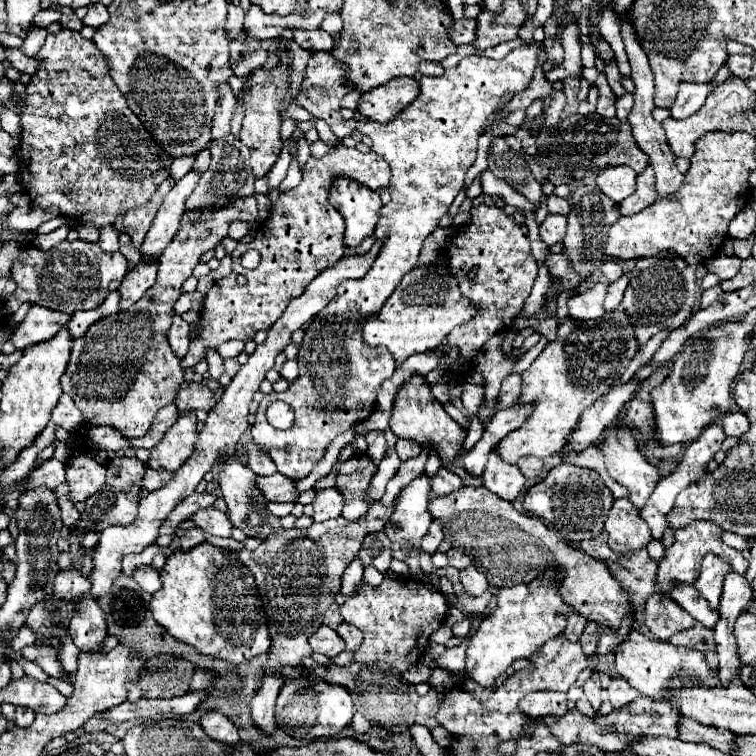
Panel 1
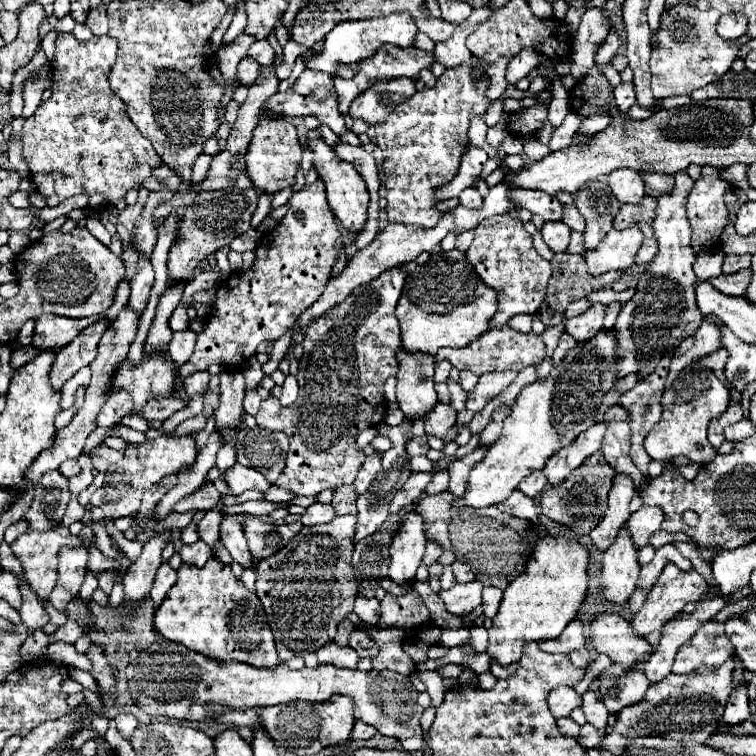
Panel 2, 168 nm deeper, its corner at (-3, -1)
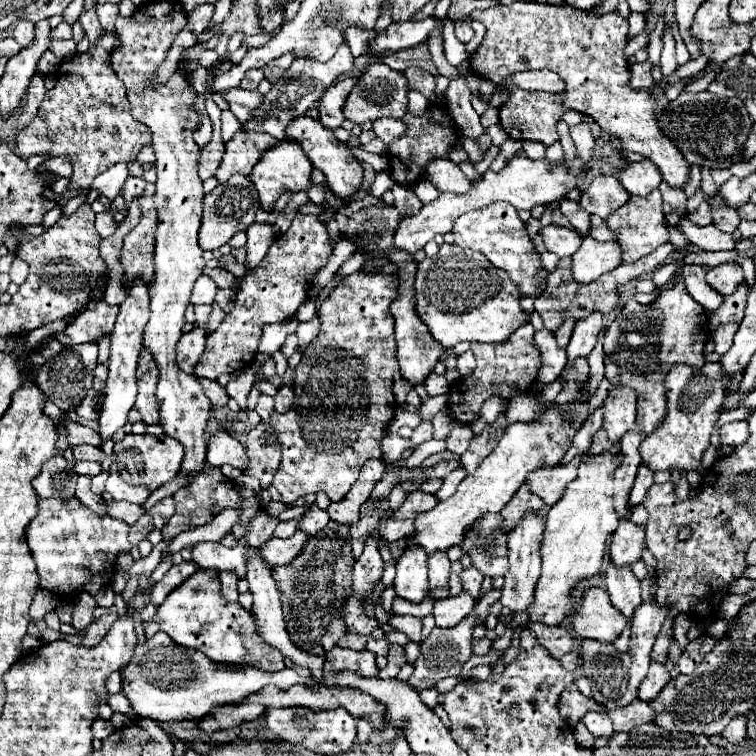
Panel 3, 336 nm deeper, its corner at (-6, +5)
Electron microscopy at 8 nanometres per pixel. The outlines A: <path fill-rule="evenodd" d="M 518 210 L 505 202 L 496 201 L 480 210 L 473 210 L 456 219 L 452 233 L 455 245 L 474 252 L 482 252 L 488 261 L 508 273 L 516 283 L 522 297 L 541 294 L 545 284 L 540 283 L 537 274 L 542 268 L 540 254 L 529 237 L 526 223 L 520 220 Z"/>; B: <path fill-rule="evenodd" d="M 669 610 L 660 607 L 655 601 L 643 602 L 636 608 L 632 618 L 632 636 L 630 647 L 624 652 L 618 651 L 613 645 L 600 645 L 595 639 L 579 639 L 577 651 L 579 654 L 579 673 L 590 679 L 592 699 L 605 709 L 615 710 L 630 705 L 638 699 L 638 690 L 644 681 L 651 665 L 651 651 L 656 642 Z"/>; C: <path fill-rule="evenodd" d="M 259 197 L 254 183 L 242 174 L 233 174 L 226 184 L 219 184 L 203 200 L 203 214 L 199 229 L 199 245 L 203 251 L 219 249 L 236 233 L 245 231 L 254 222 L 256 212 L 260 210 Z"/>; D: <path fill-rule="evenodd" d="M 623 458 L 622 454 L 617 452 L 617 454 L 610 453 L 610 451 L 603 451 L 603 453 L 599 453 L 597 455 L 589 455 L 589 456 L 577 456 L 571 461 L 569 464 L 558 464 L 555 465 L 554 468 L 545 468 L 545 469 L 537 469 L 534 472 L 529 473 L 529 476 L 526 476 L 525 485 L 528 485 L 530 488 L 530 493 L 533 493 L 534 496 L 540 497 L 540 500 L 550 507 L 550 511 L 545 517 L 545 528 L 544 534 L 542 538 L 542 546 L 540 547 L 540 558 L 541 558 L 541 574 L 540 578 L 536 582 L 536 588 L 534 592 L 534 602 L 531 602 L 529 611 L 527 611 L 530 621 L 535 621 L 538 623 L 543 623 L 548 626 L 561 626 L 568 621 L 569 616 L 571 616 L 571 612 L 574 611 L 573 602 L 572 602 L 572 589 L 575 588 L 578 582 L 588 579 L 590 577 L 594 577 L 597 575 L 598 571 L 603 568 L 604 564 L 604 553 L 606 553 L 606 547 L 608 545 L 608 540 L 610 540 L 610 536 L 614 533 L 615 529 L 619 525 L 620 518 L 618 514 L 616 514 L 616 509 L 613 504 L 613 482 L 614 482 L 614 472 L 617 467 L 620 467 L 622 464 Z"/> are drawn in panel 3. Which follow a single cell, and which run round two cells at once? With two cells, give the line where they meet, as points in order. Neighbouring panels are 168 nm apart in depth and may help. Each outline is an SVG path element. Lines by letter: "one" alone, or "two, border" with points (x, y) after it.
A: one
B: one
C: one
D: two, border (583, 456), (577, 464), (576, 475), (566, 485), (563, 495), (550, 507)

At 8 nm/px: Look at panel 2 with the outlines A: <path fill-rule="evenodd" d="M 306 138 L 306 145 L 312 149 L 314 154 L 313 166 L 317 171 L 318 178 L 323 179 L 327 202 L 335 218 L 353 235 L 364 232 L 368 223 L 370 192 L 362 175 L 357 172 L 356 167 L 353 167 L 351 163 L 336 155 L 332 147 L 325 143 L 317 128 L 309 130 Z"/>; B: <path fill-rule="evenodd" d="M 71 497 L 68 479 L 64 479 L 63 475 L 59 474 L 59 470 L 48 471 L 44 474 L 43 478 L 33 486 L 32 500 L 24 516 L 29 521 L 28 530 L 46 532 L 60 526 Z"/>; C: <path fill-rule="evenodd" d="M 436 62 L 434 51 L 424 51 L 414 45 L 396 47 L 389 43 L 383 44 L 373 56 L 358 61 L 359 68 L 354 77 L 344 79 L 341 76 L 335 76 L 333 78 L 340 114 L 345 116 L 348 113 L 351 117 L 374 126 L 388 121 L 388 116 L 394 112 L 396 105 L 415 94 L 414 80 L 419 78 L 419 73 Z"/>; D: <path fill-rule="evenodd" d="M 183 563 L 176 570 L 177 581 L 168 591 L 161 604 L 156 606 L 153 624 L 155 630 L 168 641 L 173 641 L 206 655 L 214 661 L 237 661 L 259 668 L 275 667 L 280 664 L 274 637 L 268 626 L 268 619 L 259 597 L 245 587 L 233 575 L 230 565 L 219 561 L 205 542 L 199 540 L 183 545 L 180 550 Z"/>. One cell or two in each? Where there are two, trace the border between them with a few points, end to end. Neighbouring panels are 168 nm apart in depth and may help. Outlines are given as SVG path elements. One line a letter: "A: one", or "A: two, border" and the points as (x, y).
A: one
B: one
C: two, border (413, 80), (410, 77), (397, 77), (375, 82), (350, 103), (348, 112)
D: two, border (213, 556), (202, 566), (183, 563)

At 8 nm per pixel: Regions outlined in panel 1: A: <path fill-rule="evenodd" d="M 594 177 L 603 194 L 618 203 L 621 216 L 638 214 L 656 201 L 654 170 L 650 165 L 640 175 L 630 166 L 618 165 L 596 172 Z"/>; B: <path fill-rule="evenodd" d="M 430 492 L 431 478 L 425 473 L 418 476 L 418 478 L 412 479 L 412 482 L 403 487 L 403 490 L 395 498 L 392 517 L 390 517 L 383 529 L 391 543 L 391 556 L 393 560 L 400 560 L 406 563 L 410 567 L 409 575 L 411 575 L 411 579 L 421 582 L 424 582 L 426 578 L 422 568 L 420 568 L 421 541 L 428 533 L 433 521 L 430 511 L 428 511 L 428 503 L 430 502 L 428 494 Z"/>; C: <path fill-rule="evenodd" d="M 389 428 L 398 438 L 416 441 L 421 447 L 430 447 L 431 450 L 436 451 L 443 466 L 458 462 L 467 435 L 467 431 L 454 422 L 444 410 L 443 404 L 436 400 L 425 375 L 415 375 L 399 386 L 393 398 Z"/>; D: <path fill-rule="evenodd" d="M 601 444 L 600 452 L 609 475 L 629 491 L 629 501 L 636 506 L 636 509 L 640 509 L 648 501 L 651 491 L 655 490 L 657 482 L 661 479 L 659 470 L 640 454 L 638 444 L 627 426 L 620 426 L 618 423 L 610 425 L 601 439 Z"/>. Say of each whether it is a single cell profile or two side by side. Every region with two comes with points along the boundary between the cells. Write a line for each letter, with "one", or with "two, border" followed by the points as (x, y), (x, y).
A: two, border (637, 175), (633, 192), (618, 203)
B: one
C: one
D: one

